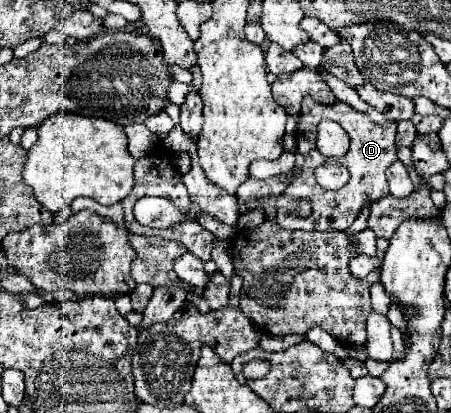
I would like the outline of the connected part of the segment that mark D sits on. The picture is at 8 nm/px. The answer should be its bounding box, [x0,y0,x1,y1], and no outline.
[276,97,398,231]

